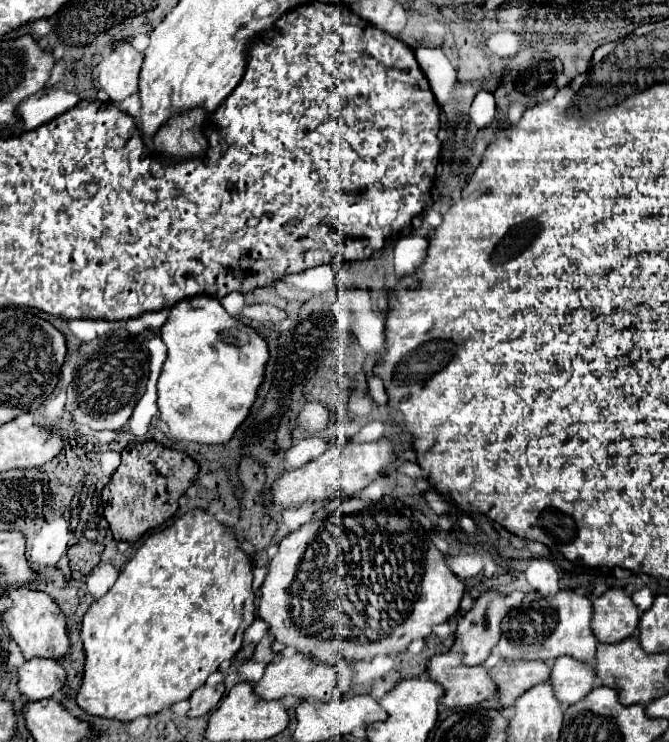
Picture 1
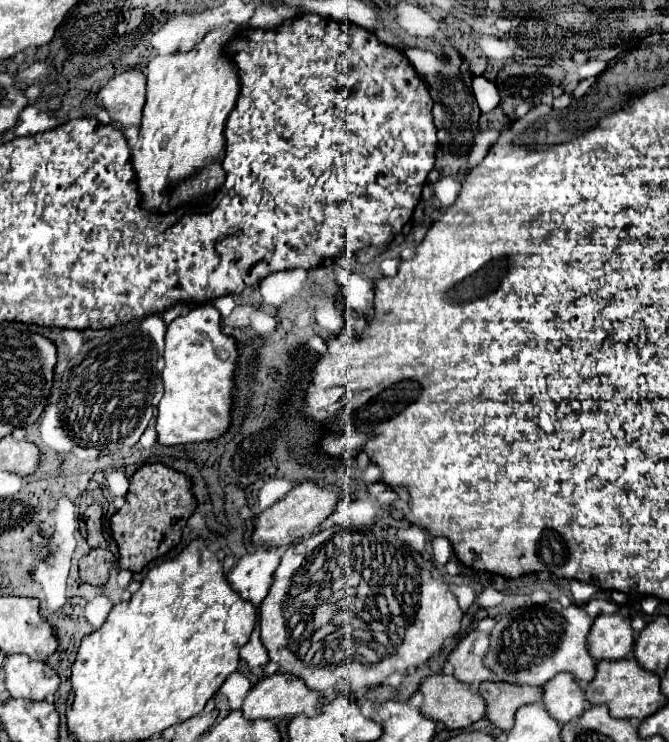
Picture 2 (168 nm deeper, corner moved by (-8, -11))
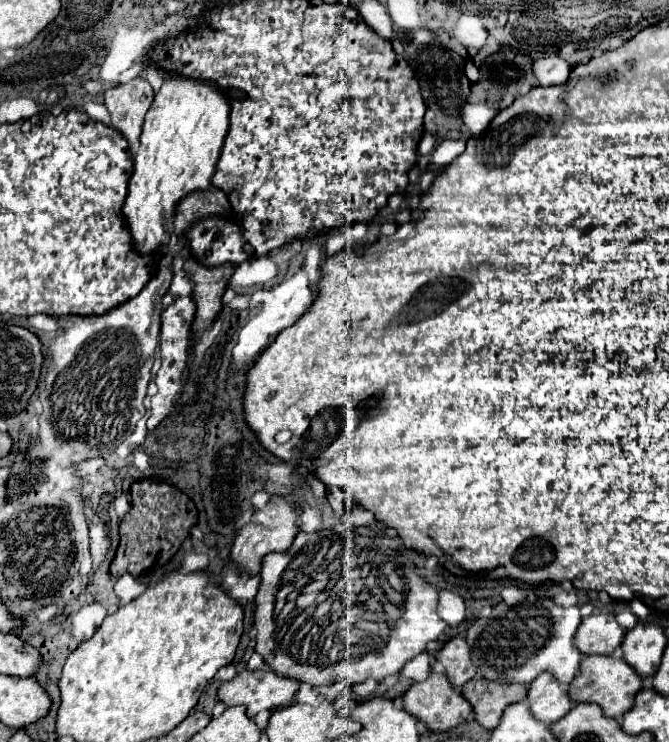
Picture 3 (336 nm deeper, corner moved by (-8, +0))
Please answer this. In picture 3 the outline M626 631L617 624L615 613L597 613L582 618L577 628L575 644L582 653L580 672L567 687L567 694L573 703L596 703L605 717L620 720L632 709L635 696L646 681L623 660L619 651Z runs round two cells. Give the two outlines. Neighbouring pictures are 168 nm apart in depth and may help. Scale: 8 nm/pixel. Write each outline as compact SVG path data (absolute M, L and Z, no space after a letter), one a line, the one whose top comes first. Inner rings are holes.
M597 613L582 618L575 644L584 655L613 655L619 651L626 631L617 624L615 613Z
M621 653L613 655L584 655L580 663L580 672L567 687L567 694L573 703L596 703L604 711L605 717L620 720L632 709L635 696L646 681L623 660Z

